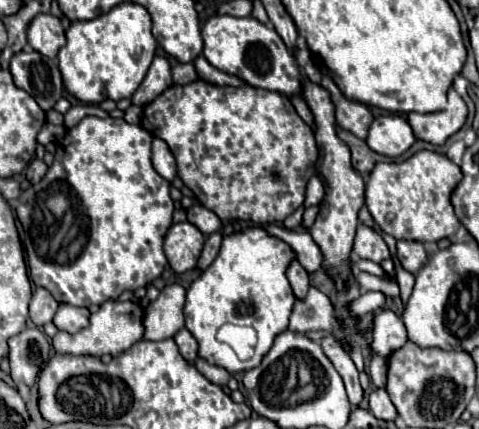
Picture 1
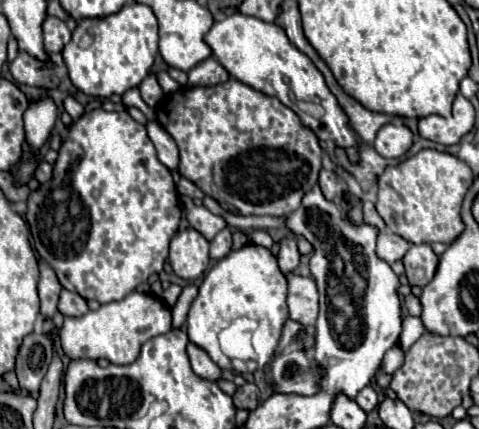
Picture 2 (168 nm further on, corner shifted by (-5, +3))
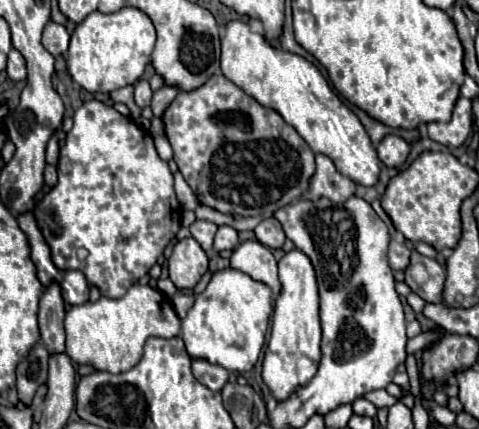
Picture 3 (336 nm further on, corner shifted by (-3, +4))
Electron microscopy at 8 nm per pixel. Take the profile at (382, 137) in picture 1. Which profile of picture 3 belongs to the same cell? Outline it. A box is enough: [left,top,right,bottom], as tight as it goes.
[376,135,410,167]

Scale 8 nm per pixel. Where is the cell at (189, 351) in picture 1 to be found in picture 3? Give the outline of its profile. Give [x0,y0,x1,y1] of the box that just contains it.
[192,359,228,391]

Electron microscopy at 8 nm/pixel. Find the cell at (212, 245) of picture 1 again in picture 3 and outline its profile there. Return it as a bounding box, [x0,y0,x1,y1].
[214,227,238,253]

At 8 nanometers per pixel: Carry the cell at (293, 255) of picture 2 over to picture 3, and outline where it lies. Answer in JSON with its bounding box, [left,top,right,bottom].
[254,219,286,249]

